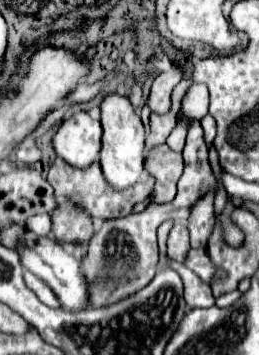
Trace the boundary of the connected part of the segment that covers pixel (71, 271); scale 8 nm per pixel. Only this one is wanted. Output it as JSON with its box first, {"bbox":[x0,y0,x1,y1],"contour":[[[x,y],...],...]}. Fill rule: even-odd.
{"bbox":[20,231,90,313],"contour":[[[26,231],[26,247],[22,247],[20,259],[24,269],[32,271],[34,275],[38,275],[44,283],[50,285],[50,289],[56,293],[58,301],[62,303],[62,309],[78,313],[90,307],[90,285],[86,283],[86,277],[82,275],[82,263],[70,253],[66,251],[62,245],[58,245],[56,241],[48,239],[48,237],[38,237],[32,231]]]}

